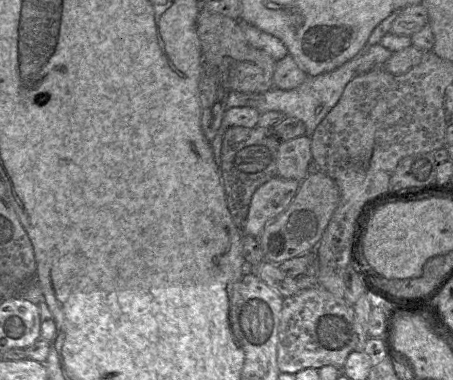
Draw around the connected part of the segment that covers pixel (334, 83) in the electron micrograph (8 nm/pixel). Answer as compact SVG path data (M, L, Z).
M380 44L368 46L363 51L345 62L340 67L322 73L316 76L307 76L306 80L298 87L291 90L280 90L271 88L263 93L241 93L237 91L228 91L225 98L227 108L233 107L251 107L255 108L260 114L268 111L278 111L286 117L294 117L299 119L305 125L305 136L311 136L316 127L321 123L324 117L333 109L342 96L345 87L356 75L356 68L359 64L359 57L362 53L372 55L377 66L383 65L392 55L392 52Z

